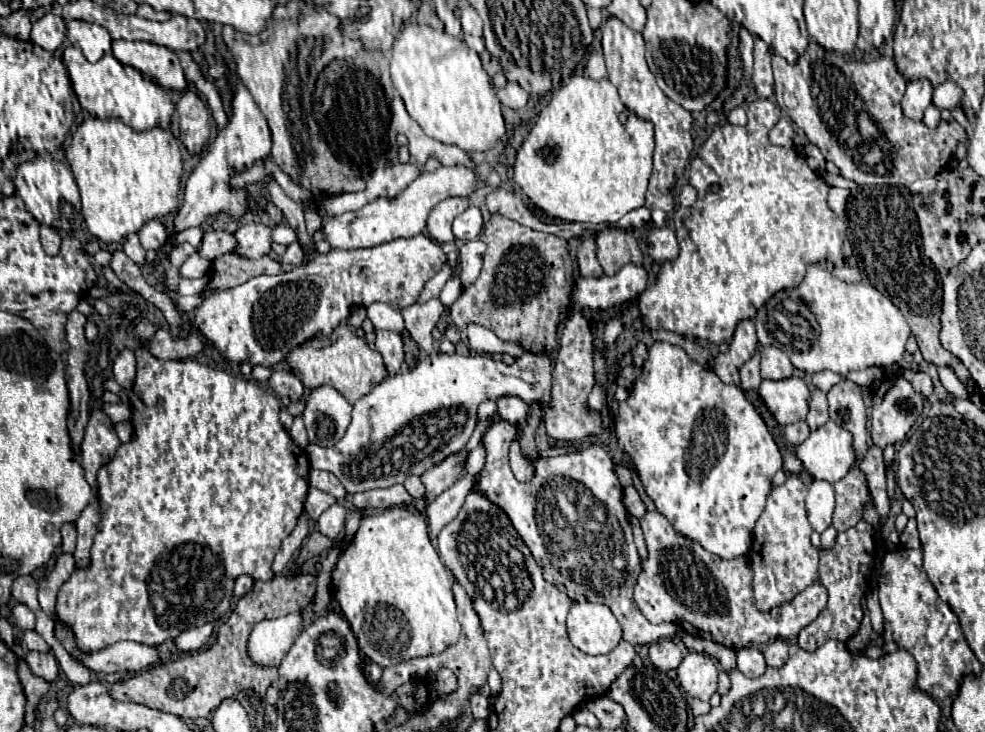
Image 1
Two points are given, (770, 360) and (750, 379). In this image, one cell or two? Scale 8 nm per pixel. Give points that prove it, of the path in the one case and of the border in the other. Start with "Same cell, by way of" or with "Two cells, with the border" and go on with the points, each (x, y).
Two cells, with the border (762, 347), (760, 375), (761, 378), (764, 379)

